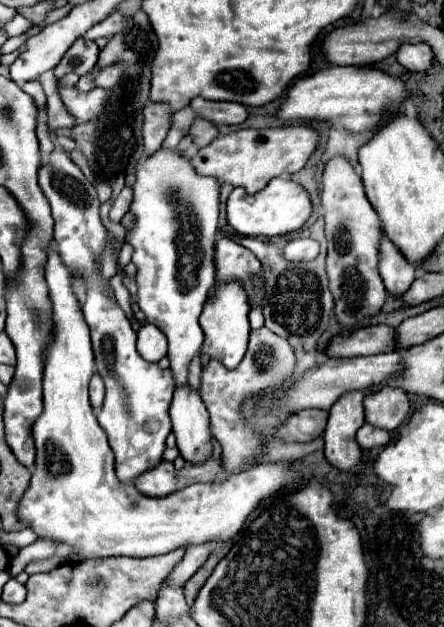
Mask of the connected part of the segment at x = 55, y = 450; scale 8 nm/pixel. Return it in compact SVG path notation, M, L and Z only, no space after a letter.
M55 249L49 251L45 279L49 285L53 301L53 343L47 349L45 371L43 371L43 413L33 425L35 439L35 467L29 481L29 489L23 493L17 509L17 517L29 523L41 539L51 539L65 543L73 549L73 555L81 561L97 557L151 557L175 551L179 547L201 545L207 541L229 541L245 525L247 517L259 507L265 499L273 498L281 491L291 491L300 485L303 475L293 469L291 461L269 461L257 463L251 469L231 475L225 481L215 483L193 483L179 491L173 491L165 497L147 497L135 489L133 483L121 483L115 475L113 451L107 443L107 435L93 415L87 385L93 375L93 351L89 339L89 327L83 319L77 297L71 291L71 275L61 263L61 257Z

